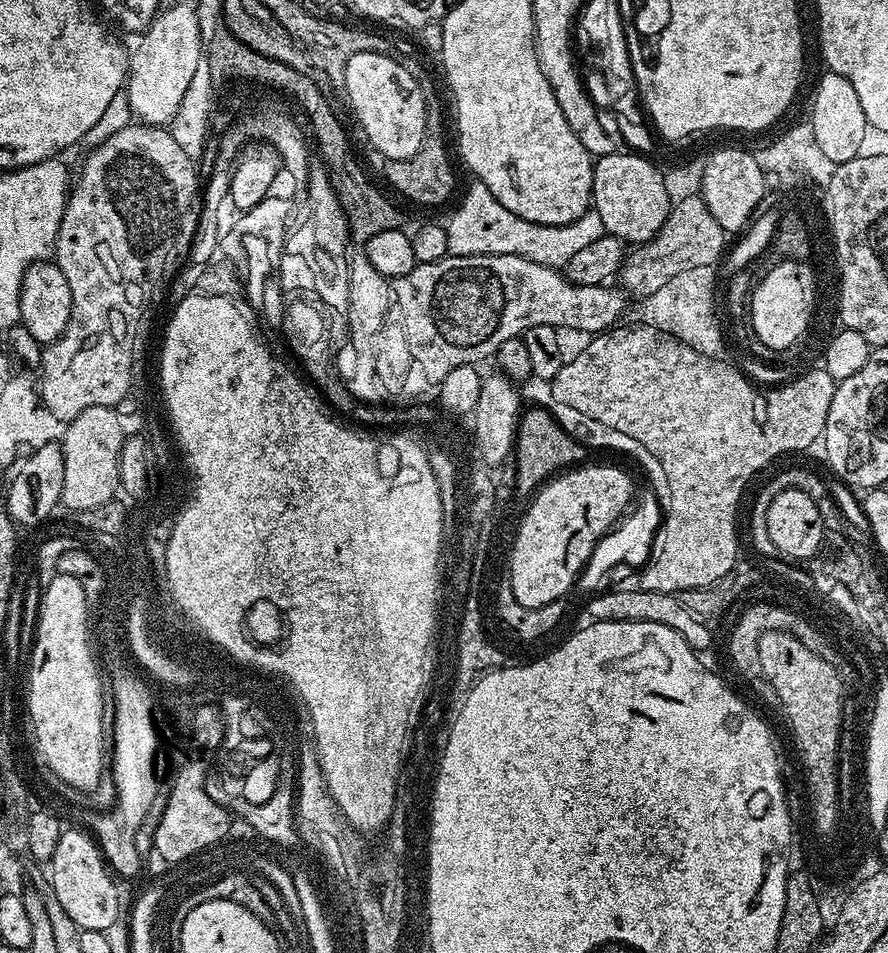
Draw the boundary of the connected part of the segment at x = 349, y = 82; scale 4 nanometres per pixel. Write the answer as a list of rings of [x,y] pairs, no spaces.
[[[378,53],[354,54],[345,66],[343,95],[348,95],[348,104],[364,131],[364,136],[384,155],[385,161],[409,160],[420,149],[424,141],[424,127],[428,121],[429,105],[424,105],[425,89],[410,76],[408,70],[400,65],[395,56]]]

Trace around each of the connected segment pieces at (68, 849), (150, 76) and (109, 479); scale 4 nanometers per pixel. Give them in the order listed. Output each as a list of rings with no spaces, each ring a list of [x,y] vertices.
[[[72,828],[61,831],[58,846],[50,861],[52,892],[61,903],[62,910],[72,919],[80,932],[98,930],[108,932],[111,924],[120,916],[120,896],[116,893],[117,881],[110,875],[104,857],[93,837],[87,831]]]
[[[195,3],[172,4],[163,9],[156,19],[144,29],[139,37],[140,45],[131,53],[126,81],[128,108],[141,124],[168,126],[182,98],[189,89],[194,70],[202,57],[202,43],[199,34],[199,18]]]
[[[90,406],[90,410],[82,410],[78,418],[67,421],[64,440],[60,449],[64,455],[64,470],[62,472],[62,494],[60,495],[63,507],[70,508],[73,513],[90,510],[92,507],[102,506],[111,501],[120,488],[120,451],[126,439],[125,426],[115,407]]]

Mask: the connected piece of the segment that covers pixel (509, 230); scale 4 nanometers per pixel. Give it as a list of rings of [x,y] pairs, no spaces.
[[[473,179],[471,183],[456,213],[446,220],[449,256],[517,256],[560,270],[574,254],[578,254],[578,250],[590,246],[590,242],[598,242],[598,238],[605,235],[602,218],[598,218],[594,210],[566,226],[542,226],[526,222],[526,218],[518,218],[518,214],[510,214],[510,210],[486,190],[482,181]]]

